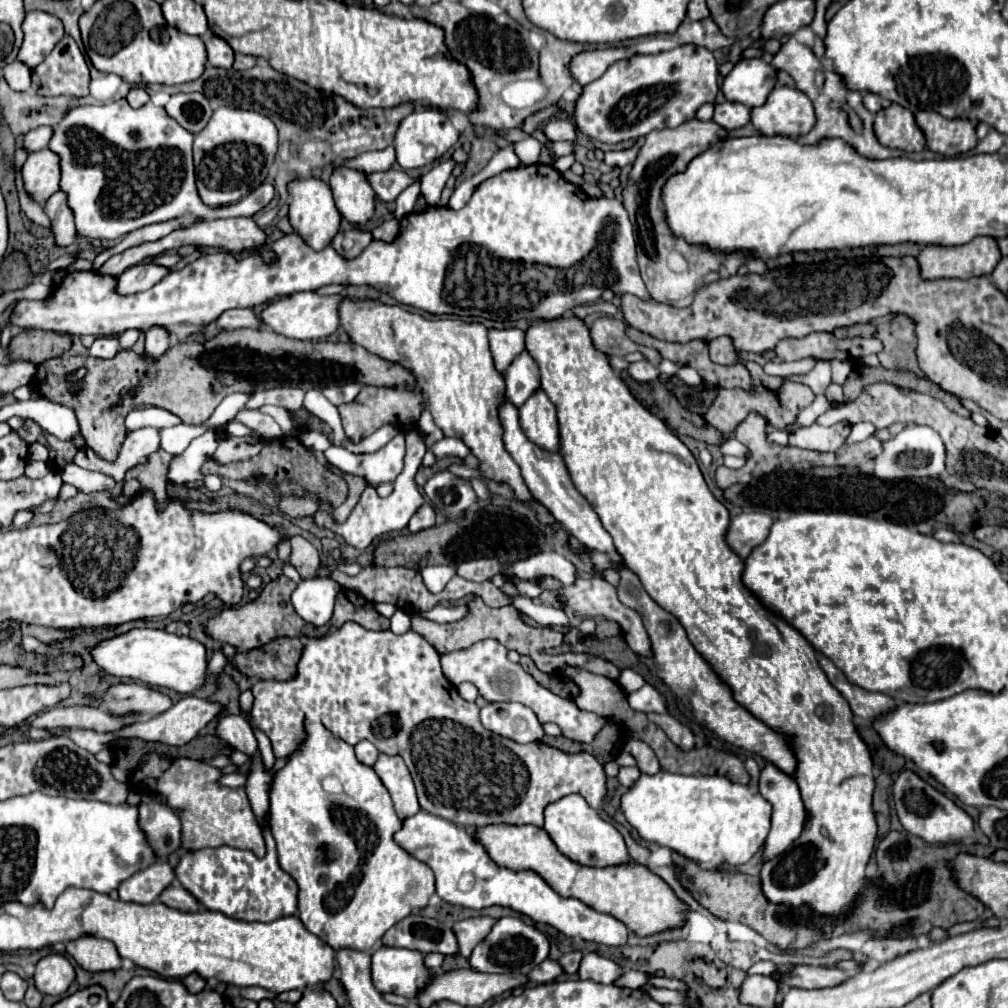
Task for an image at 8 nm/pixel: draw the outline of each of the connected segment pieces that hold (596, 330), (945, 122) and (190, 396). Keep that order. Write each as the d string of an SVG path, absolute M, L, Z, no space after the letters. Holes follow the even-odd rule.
M601 316L597 318L591 328L591 342L593 346L603 352L603 354L627 354L627 352L637 352L637 344L631 342L625 334L625 322L615 320L613 316Z
M917 112L915 122L925 134L927 148L943 154L957 156L975 148L977 134L975 126L965 118L943 118L939 112Z
M241 328L235 332L219 332L205 344L183 342L167 350L159 360L143 360L131 350L121 350L113 360L95 360L91 356L71 356L65 352L59 358L51 358L37 366L35 394L43 394L49 400L75 408L77 420L83 428L83 438L89 448L99 452L105 460L113 460L125 440L123 420L139 404L155 404L179 416L183 424L203 424L219 402L233 392L251 394L255 390L275 386L299 386L325 388L347 382L361 382L371 386L415 386L415 378L399 364L391 364L383 358L371 356L365 348L351 342L307 342L293 340L273 332L271 328ZM77 368L85 368L85 382L73 392L67 376ZM221 380L221 392L213 392L211 384Z

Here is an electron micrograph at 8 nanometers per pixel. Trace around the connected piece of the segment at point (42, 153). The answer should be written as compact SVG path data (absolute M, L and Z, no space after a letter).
M47 148L29 154L21 168L21 178L29 198L45 204L45 200L59 190L59 156Z

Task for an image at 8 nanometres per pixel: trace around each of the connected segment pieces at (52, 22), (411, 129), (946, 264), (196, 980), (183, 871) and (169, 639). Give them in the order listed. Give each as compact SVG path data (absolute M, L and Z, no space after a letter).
M29 12L23 20L23 32L25 38L17 54L17 60L27 64L29 68L35 68L61 40L63 24L47 12Z
M423 108L423 110L415 110L413 114L409 114L407 118L403 118L403 122L399 124L397 136L395 136L395 150L397 150L397 162L403 168L421 168L425 164L429 164L425 150L429 146L433 146L437 150L437 156L443 156L459 138L459 132L455 130L455 126L451 124L451 118L447 112L441 110L433 110L433 108Z
M977 236L971 242L963 244L963 246L939 246L939 244L931 244L925 246L921 250L921 254L917 256L919 264L921 264L921 276L927 280L935 280L935 278L973 278L973 276L989 276L995 266L1001 260L1001 252L997 246L995 238L989 236Z
M189 974L187 978L183 978L183 984L191 994L197 994L197 992L201 992L205 988L205 980L199 974Z
M229 846L191 850L179 860L175 878L205 910L217 910L237 920L273 922L297 912L297 882L279 866L275 846L269 846L265 858Z
M133 628L109 640L101 640L91 648L93 662L117 678L133 678L151 686L171 688L181 694L191 694L203 686L207 678L207 652L203 644L189 636L169 634L153 628Z

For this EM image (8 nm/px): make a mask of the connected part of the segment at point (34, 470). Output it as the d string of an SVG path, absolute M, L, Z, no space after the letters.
M29 460L29 462L27 462L27 468L25 468L25 476L35 480L35 478L45 476L49 470L51 470L51 468L49 468L47 462L35 462L35 460Z

